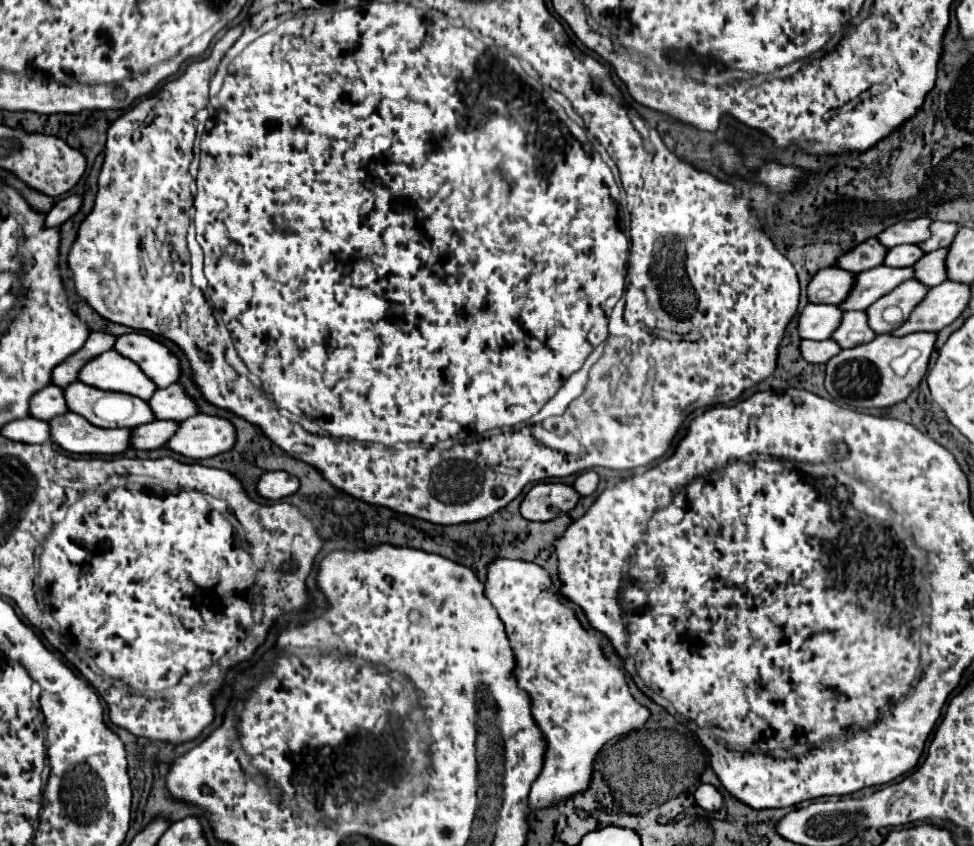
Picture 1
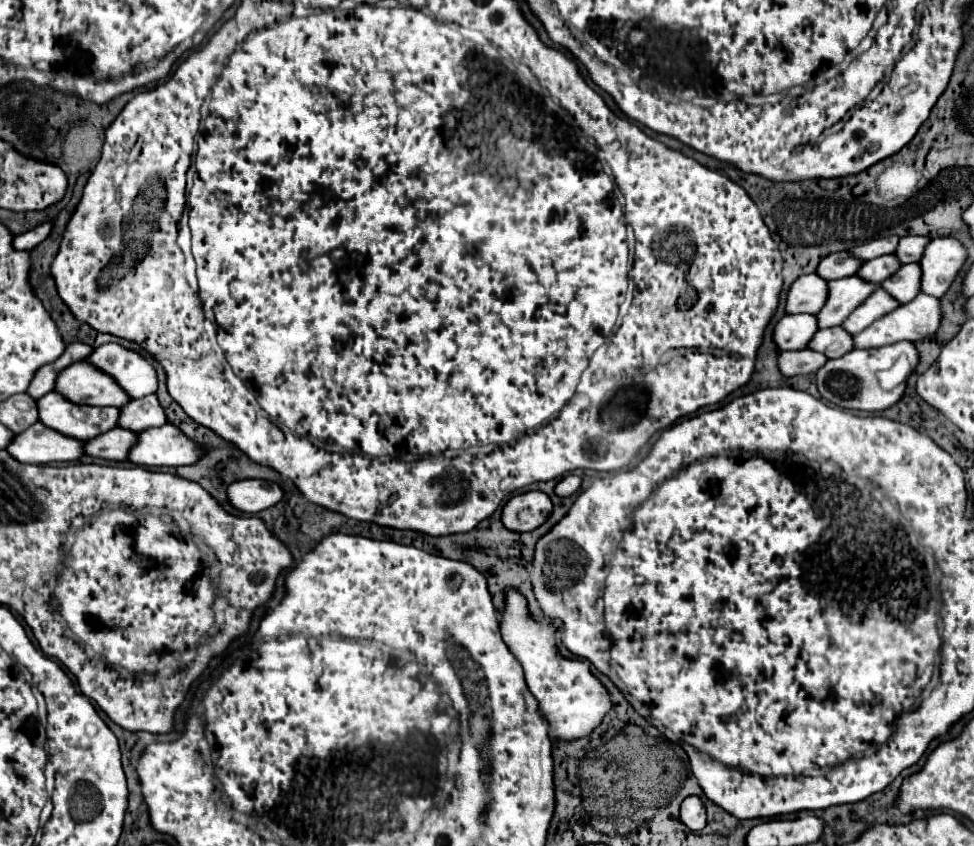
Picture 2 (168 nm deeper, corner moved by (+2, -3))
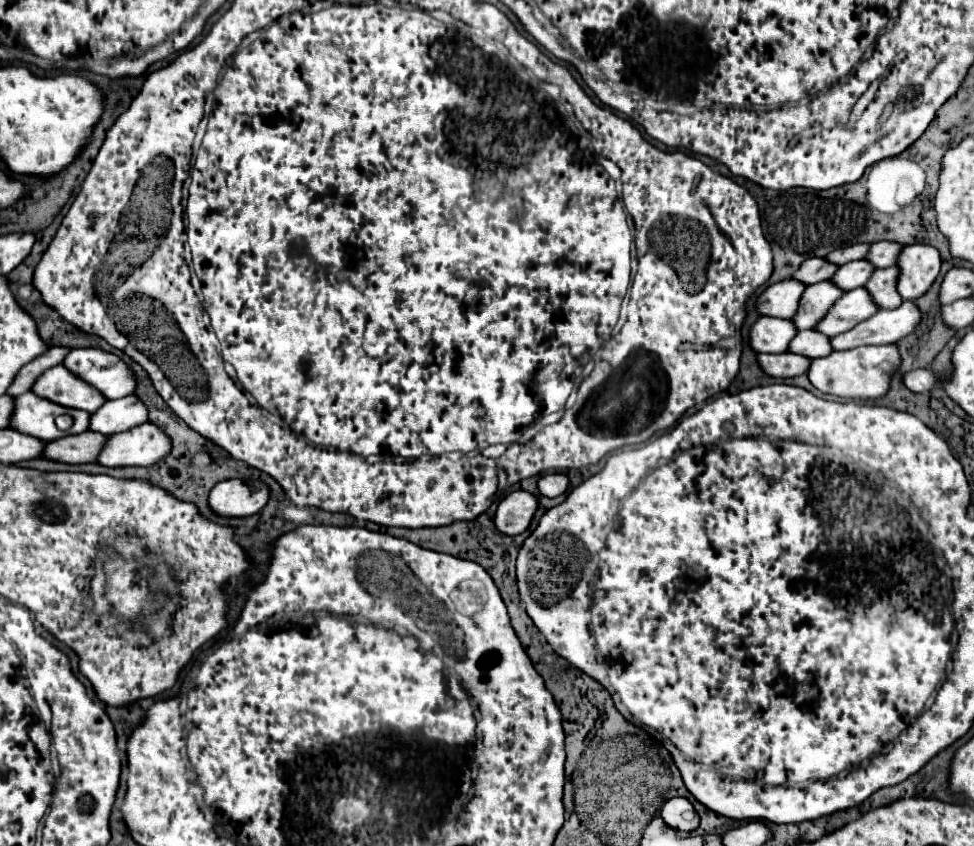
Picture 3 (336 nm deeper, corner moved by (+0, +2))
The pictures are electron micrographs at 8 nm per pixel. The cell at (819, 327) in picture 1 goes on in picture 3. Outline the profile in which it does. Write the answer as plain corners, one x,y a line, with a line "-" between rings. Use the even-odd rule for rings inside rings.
761,316
753,326
749,334
751,348
755,352
771,352
779,354
785,352
791,338
795,338
799,330
795,330
795,322
783,320
783,318
771,318
771,316

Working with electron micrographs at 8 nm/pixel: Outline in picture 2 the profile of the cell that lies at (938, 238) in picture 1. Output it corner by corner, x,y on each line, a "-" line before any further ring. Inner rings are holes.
901,237
893,255
897,257
897,261
901,261
901,265
913,261
917,263
921,259
921,249
925,249
925,243
929,243
929,237

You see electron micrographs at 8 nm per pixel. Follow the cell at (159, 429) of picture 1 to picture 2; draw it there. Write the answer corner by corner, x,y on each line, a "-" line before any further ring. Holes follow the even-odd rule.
111,429
103,435
97,435
95,439
89,439
83,443
83,453
89,457
99,457
107,461
123,461
129,453
129,447
135,443
135,433
125,429

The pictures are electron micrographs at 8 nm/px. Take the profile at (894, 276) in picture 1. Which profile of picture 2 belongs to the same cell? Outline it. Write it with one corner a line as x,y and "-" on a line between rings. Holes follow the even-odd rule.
855,275
853,277
845,277
845,279
837,279
837,281
829,281
827,301
821,307
821,311
817,313
819,329
837,327
877,287
879,285
861,283
861,279
857,279

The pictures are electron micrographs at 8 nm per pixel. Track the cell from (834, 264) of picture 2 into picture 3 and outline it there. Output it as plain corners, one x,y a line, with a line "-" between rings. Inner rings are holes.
809,258
807,262
801,264
793,278
801,280
803,284
815,284
821,280
831,280
835,276
835,270
839,270
839,266
827,262
827,258

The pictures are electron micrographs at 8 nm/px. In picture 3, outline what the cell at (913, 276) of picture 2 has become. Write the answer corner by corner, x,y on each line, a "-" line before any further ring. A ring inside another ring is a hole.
897,266
875,270
871,280
865,284
879,308
897,308
901,306
901,294
895,292
895,282
899,278

